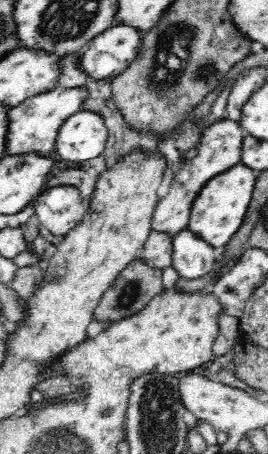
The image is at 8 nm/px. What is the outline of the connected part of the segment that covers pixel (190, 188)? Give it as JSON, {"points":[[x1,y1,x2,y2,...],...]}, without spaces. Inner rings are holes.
{"points":[[222,118,202,132,202,142,198,146,198,154,192,160,182,160,180,172,172,178,170,192,160,200,152,218,152,230,176,235,184,229,188,229,191,223,192,208,195,207,196,199,199,198,203,188,215,179,216,176,222,175,223,172,240,163,243,155,244,137,247,135,246,130,238,123,238,120]]}

